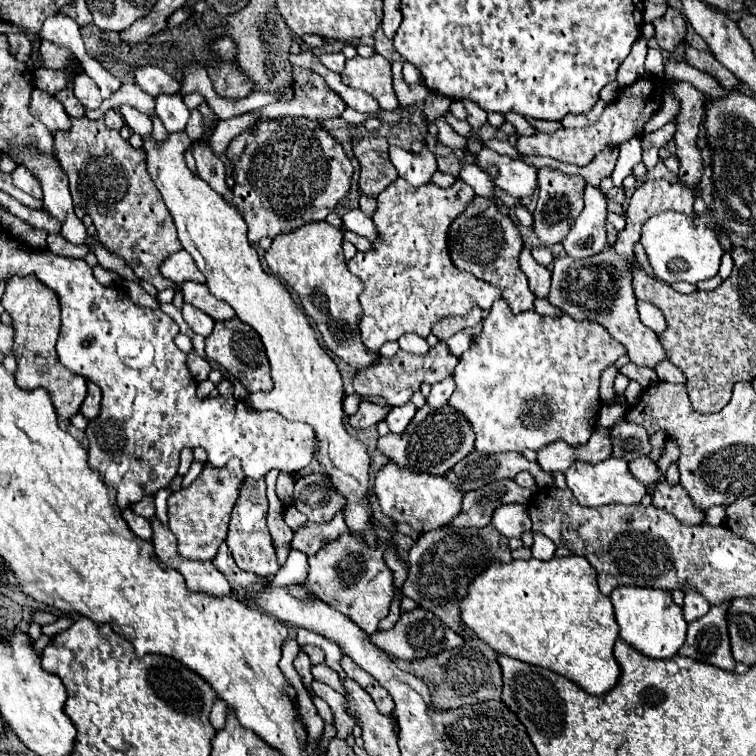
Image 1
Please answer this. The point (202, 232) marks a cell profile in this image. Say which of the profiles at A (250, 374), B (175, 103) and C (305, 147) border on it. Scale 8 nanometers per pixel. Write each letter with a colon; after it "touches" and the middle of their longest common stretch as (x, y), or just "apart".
A: touches (265, 353)
B: touches (176, 131)
C: touches (243, 221)

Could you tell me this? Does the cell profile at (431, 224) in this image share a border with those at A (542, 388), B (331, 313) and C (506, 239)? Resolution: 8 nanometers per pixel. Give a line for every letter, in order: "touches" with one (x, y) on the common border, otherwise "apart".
A: touches (493, 302)
B: touches (361, 308)
C: touches (456, 265)

